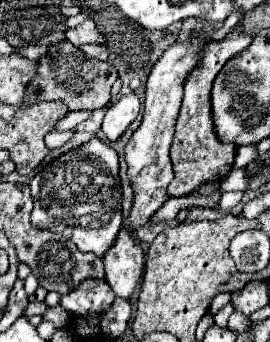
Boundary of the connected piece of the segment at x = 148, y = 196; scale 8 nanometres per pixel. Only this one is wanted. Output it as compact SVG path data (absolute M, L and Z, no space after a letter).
M193 30L187 40L181 40L181 42L175 42L173 46L169 46L149 74L147 88L145 88L143 122L133 132L129 144L125 146L125 160L129 166L129 178L131 178L133 190L135 190L133 208L131 208L131 214L127 218L127 230L129 232L143 226L151 218L151 214L169 200L167 186L173 180L169 146L171 146L171 140L175 134L175 122L177 122L179 108L181 108L183 84L185 84L189 72L201 60L201 52L203 52L205 42L207 42L207 34L203 30Z

